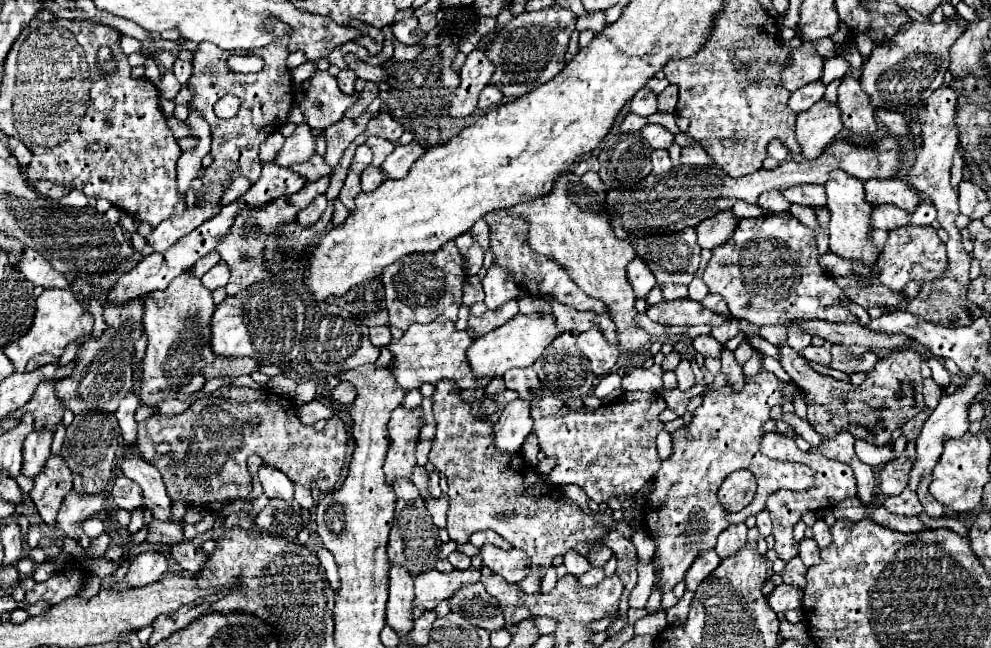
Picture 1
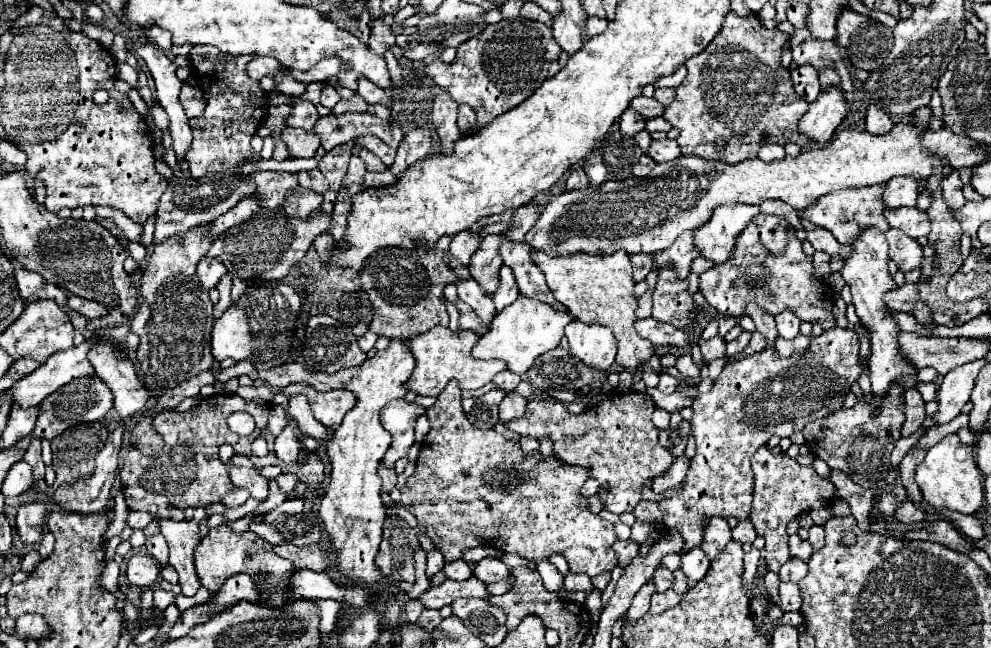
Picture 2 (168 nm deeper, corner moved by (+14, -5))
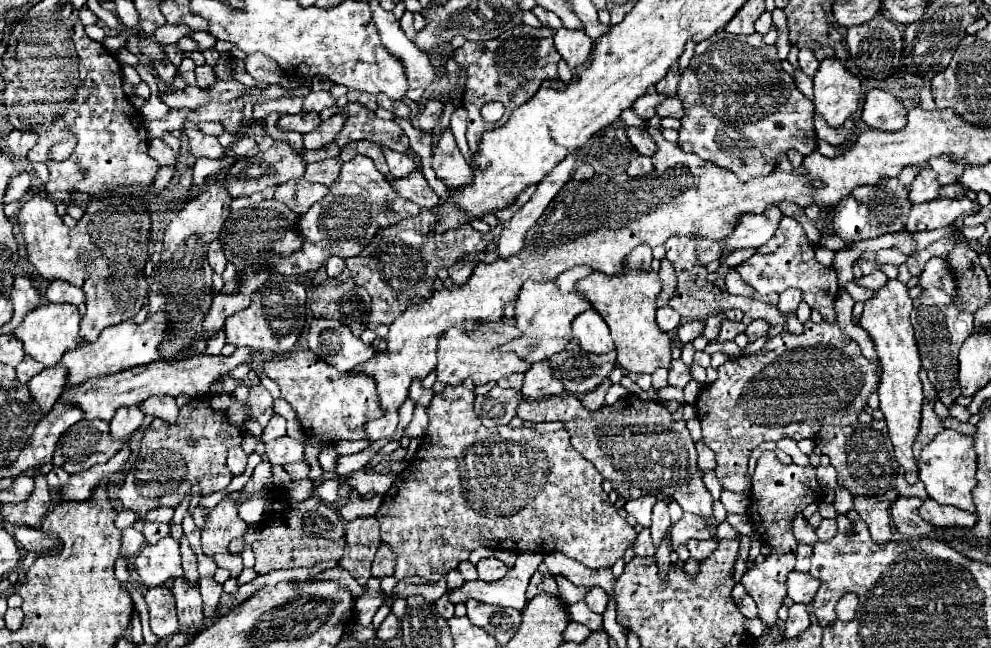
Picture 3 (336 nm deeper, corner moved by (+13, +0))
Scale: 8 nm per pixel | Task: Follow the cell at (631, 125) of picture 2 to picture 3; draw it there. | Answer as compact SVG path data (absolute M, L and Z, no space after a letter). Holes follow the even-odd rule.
M645 94L643 98L639 98L631 108L633 108L633 112L639 116L639 118L643 118L643 120L649 120L649 118L653 118L655 116L655 106L661 102L661 98L665 98L663 94Z

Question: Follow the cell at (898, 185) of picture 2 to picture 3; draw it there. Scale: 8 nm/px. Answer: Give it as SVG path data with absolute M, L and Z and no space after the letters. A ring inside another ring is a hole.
M921 168L919 174L915 176L915 180L909 186L909 200L913 204L927 202L927 200L937 198L937 194L939 194L937 174L931 168Z

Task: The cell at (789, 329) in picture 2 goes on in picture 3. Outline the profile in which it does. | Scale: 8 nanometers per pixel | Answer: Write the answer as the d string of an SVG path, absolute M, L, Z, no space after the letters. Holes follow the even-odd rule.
M791 288L791 290L785 290L781 294L777 308L781 310L781 314L793 314L797 310L799 302L801 302L801 292L795 290L795 288Z

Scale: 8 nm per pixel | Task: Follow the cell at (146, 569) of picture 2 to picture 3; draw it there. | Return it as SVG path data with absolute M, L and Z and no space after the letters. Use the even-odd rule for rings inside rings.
M167 536L159 544L141 548L133 560L133 570L145 586L159 586L169 578L177 578L183 574L179 542Z

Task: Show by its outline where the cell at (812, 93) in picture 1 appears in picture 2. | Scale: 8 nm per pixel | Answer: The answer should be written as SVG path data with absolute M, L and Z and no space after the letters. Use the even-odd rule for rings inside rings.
M800 65L790 71L794 89L800 97L804 97L808 103L812 103L820 95L820 83L818 83L818 71L810 65Z

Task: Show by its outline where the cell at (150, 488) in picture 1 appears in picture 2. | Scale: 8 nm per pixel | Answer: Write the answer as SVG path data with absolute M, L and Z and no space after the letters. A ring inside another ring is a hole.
M158 519L162 525L162 535L170 547L170 565L178 573L178 585L186 597L196 595L200 589L200 579L194 569L194 549L198 545L198 523L192 521L172 521L172 519Z

